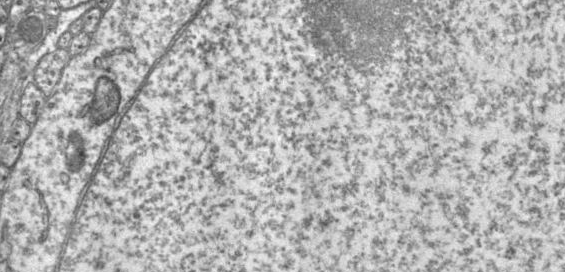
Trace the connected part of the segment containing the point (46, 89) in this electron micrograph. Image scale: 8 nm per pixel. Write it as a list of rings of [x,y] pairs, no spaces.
[[[57,48],[39,61],[32,73],[32,81],[46,98],[54,92],[70,59],[71,55],[68,49]]]

